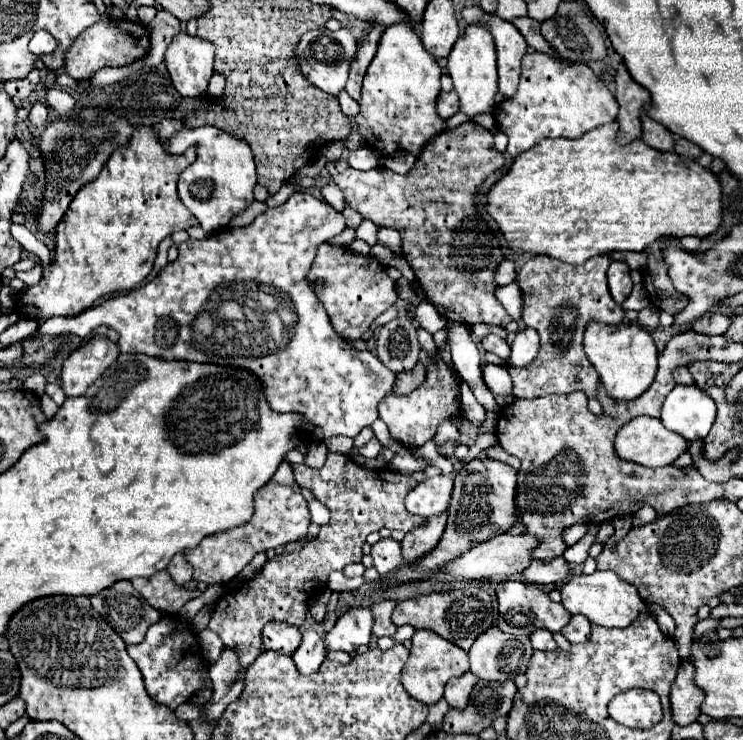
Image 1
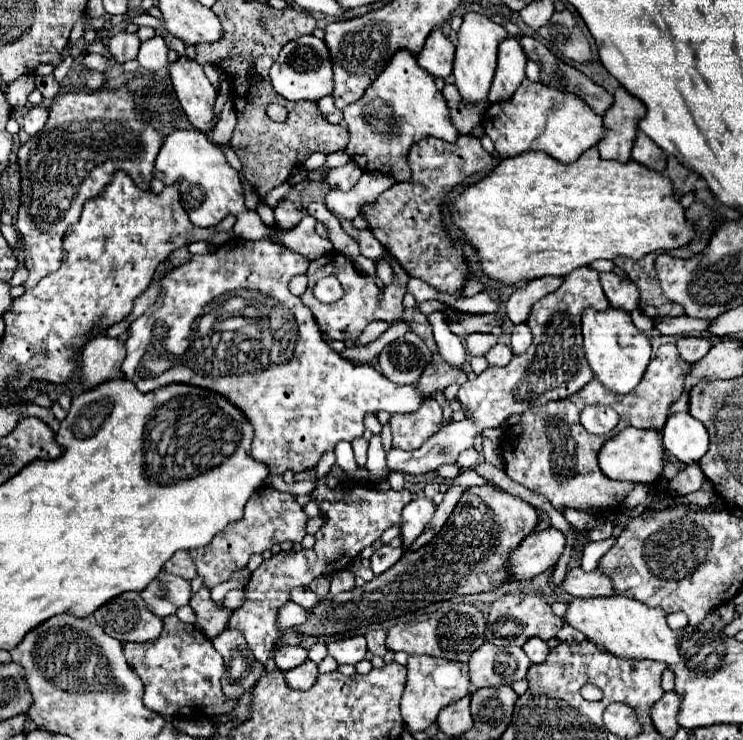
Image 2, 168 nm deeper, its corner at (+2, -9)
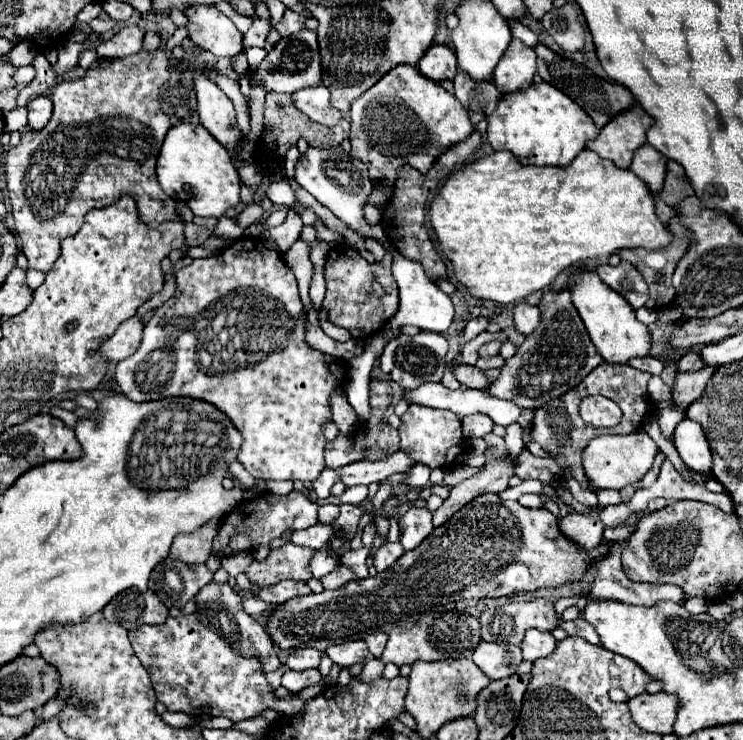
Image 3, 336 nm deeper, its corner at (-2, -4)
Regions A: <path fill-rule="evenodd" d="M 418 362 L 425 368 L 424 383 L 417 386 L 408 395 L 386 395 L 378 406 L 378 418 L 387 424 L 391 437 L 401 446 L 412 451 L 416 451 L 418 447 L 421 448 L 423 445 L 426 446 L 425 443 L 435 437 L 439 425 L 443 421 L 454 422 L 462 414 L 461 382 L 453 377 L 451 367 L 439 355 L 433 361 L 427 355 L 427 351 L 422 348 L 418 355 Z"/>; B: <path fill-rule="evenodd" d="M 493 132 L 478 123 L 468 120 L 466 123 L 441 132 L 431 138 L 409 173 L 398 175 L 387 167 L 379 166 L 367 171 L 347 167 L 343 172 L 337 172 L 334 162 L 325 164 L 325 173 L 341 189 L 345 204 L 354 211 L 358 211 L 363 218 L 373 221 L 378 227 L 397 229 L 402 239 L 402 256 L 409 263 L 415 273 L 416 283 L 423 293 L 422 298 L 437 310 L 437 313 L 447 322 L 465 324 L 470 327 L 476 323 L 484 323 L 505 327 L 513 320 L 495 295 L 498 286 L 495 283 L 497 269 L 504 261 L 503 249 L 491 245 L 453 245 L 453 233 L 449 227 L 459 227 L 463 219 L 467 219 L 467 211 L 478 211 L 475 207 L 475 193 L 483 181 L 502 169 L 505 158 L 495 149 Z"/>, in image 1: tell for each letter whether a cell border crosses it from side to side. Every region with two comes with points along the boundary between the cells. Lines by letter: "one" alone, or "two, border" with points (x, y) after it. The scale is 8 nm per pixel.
A: one
B: one

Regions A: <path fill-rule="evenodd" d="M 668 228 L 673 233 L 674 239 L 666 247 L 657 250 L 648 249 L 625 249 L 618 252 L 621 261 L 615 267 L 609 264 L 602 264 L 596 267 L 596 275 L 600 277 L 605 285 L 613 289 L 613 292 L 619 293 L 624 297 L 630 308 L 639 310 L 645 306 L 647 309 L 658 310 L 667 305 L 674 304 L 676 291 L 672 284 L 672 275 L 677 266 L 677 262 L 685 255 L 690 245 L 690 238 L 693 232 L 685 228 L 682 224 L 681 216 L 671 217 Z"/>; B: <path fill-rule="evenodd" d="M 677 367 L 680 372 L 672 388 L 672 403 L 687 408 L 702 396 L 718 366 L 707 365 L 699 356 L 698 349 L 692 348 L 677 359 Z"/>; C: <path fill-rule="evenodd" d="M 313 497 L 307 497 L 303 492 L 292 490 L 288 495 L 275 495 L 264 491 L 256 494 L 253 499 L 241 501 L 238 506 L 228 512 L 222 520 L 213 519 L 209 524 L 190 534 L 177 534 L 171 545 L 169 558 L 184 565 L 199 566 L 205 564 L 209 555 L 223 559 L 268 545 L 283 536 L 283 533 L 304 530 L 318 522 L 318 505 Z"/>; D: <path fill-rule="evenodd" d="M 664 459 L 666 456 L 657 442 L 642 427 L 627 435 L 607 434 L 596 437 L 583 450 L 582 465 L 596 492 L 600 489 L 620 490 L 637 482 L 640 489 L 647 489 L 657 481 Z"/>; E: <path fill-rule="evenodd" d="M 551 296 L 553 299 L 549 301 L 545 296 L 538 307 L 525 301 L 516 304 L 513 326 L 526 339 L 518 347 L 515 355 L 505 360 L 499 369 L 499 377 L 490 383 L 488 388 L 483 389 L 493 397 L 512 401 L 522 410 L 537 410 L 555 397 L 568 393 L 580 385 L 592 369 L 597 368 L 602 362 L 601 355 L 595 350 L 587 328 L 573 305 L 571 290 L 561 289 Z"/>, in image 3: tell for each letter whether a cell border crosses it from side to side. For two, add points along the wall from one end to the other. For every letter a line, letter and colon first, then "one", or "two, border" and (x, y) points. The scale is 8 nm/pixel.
A: two, border (621, 260), (627, 260), (646, 282), (648, 296), (644, 303), (645, 305)
B: two, border (706, 364), (695, 370), (680, 372)
C: two, border (220, 520), (211, 542), (210, 553)
D: two, border (660, 450), (654, 458), (652, 467), (637, 481)
E: two, border (538, 307), (539, 321), (532, 332), (526, 337)

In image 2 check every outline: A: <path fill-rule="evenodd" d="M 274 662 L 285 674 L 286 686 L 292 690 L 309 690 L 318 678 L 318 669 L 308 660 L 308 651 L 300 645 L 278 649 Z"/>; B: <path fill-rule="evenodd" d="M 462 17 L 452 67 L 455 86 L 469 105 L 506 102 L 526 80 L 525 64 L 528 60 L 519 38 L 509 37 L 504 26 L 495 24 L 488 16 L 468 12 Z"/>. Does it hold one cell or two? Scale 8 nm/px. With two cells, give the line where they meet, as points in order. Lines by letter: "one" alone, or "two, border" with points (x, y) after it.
A: two, border (307, 660), (301, 665), (284, 672)
B: two, border (508, 37), (497, 46), (496, 67), (487, 94), (489, 101)

